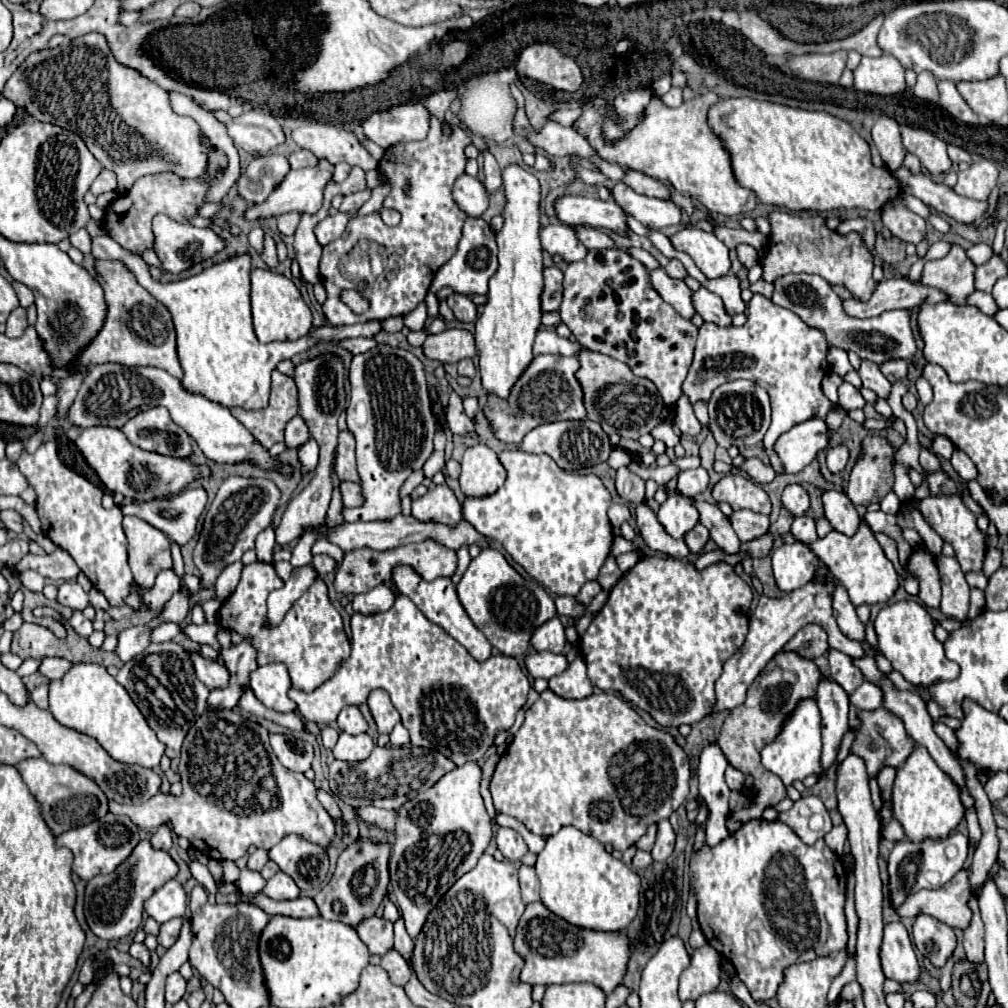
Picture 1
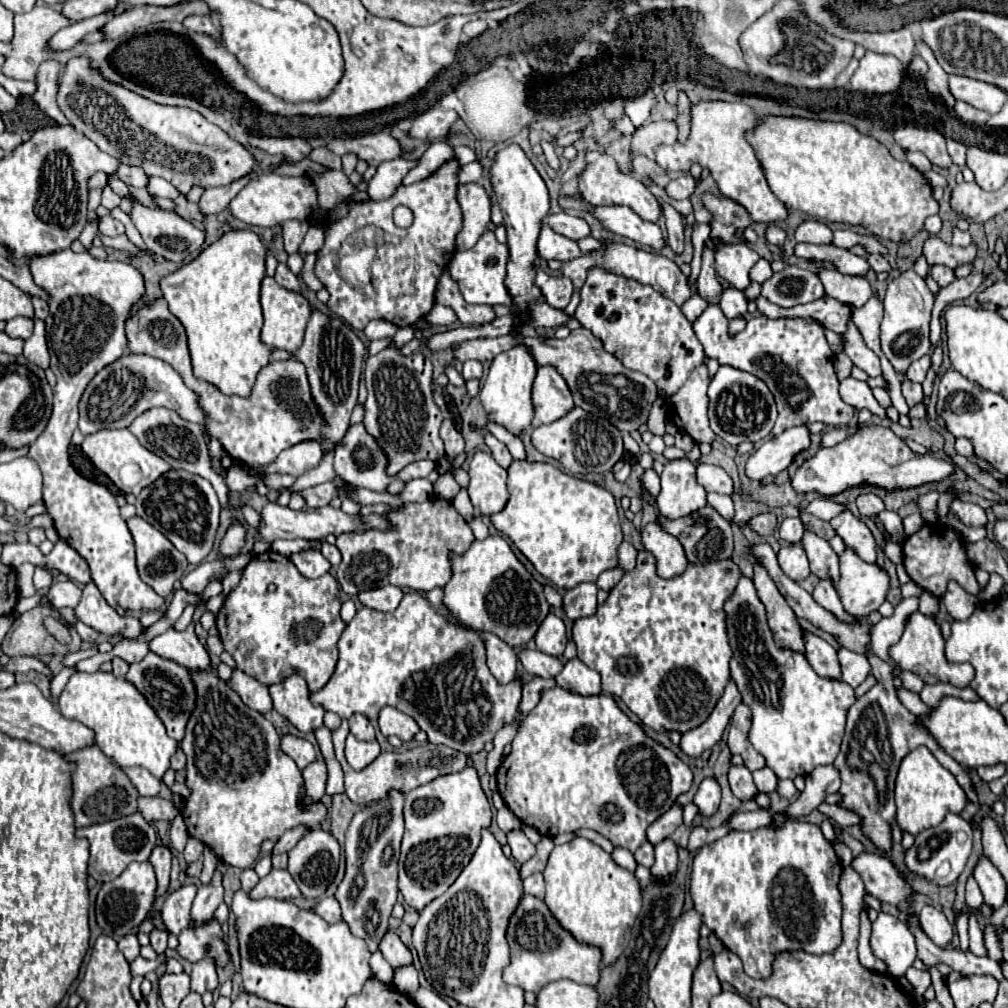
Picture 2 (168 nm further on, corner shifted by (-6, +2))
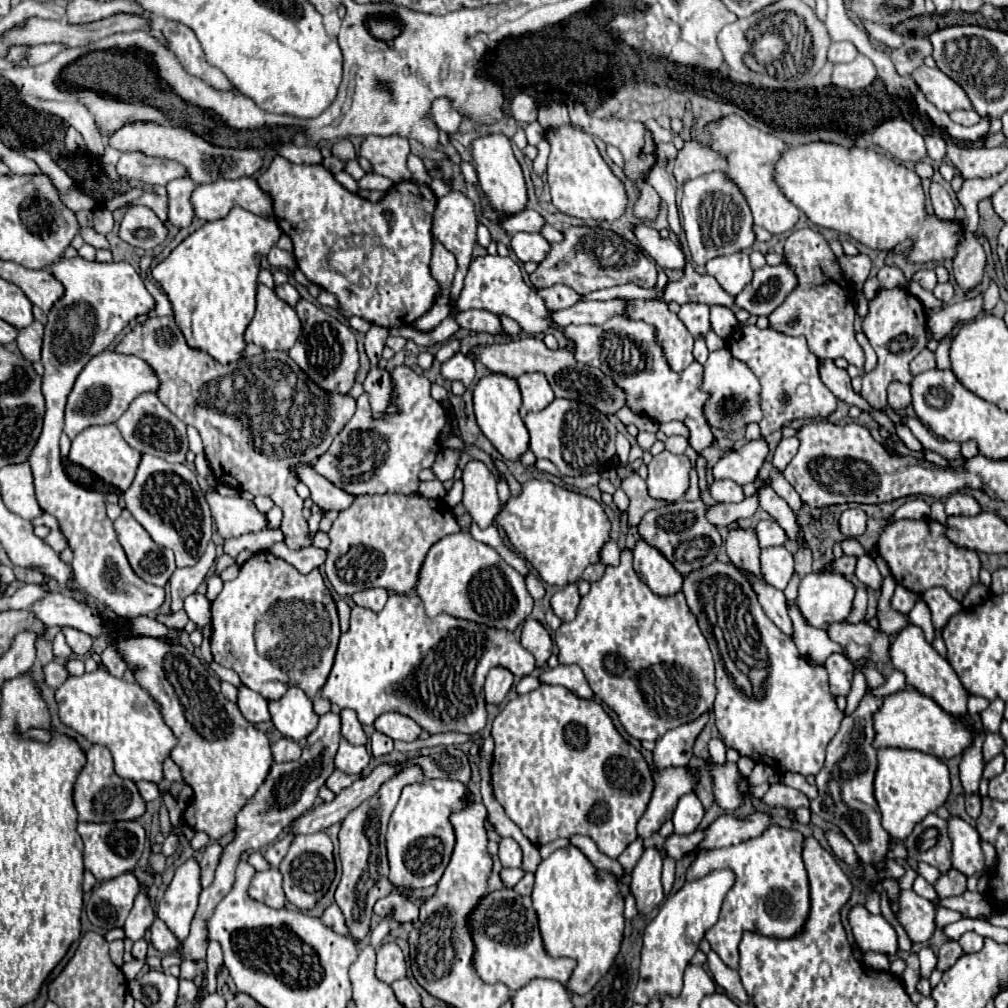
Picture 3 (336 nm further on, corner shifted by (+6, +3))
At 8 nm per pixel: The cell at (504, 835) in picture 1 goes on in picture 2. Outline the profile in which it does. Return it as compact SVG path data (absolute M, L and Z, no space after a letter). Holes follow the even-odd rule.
M509 831L507 833L507 843L509 843L511 851L513 851L513 857L519 863L525 863L535 855L535 845L525 837L523 831Z

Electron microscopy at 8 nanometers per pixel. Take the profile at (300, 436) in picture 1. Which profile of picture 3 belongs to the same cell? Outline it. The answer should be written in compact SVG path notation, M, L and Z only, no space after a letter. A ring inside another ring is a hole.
M293 464L291 472L311 490L311 500L323 510L345 510L355 500L355 496L349 496L349 492L341 492L341 488L325 480L309 464Z

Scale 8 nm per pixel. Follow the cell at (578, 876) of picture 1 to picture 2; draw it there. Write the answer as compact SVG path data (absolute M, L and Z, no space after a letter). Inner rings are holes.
M583 837L557 845L543 875L547 883L545 903L559 925L577 941L599 947L601 963L613 965L629 945L631 927L641 911L641 891L635 875L615 865L609 853Z

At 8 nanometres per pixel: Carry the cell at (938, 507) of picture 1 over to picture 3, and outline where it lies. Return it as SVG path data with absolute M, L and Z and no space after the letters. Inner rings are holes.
M957 492L947 498L945 512L947 512L947 516L975 516L981 512L981 506L977 504L975 498Z

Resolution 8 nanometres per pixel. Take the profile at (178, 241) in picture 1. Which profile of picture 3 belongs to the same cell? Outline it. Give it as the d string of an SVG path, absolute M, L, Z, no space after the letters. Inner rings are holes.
M131 206L119 226L121 240L141 250L157 248L167 240L167 234L167 226L147 206Z

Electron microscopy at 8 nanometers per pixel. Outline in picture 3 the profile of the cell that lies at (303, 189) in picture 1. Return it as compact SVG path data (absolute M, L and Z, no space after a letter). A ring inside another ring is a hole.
M253 176L201 184L193 192L191 202L195 206L195 216L201 220L221 220L235 206L263 218L273 216L273 200L269 200L269 194L261 190Z

